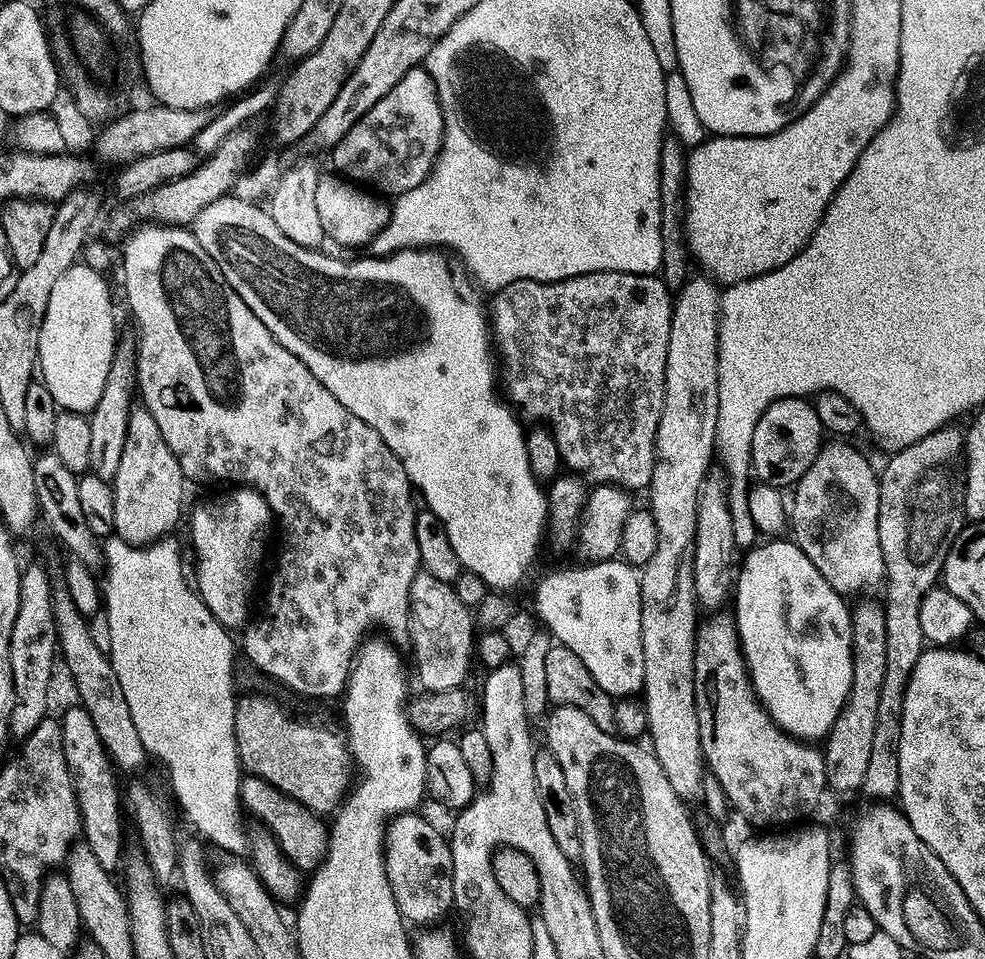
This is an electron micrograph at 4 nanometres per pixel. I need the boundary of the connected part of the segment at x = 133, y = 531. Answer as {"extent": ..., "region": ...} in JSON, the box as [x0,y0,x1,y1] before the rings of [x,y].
{"extent":[110,407,186,544],"region":[[[133,407],[126,430],[126,446],[122,446],[122,462],[118,462],[118,474],[110,483],[114,500],[113,529],[115,535],[128,544],[152,544],[167,537],[172,532],[171,528],[179,522],[180,511],[184,508],[186,477],[180,469],[178,458],[170,450],[170,446],[166,446],[166,438],[162,438],[162,430],[158,430],[154,414],[150,414],[146,407]]]}

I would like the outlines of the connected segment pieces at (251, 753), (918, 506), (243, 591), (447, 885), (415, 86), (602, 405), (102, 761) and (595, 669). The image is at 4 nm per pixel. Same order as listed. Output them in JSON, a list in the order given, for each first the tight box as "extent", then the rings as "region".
[{"extent":[236,695,354,814],"region":[[[241,695],[236,702],[236,742],[241,765],[317,814],[332,814],[339,809],[354,772],[345,737],[337,732],[291,716],[268,696]]]},{"extent":[878,426,966,732],"region":[[[956,426],[939,428],[922,438],[918,442],[914,442],[910,446],[893,451],[892,456],[888,460],[888,465],[883,469],[879,469],[880,477],[880,501],[878,502],[878,542],[882,546],[882,558],[884,559],[884,579],[886,581],[886,589],[888,593],[882,599],[882,607],[884,609],[884,617],[886,618],[886,675],[882,677],[882,694],[878,694],[878,723],[884,724],[884,728],[880,728],[880,732],[892,732],[892,724],[896,724],[896,720],[902,720],[902,706],[906,702],[906,686],[910,682],[910,674],[914,670],[914,666],[918,662],[918,658],[926,650],[926,641],[922,634],[922,621],[918,618],[918,610],[922,610],[922,598],[926,598],[926,594],[931,588],[937,587],[938,581],[941,579],[944,571],[944,564],[947,562],[948,552],[952,548],[957,536],[966,525],[966,465],[964,463],[964,437],[963,431],[956,429]]]},{"extent":[190,486,274,630],"region":[[[238,486],[230,491],[224,498],[198,505],[192,512],[190,528],[196,554],[194,588],[214,618],[228,630],[235,630],[249,619],[248,603],[256,584],[256,570],[274,517],[264,496],[255,488]]]},{"extent":[384,814,453,926],"region":[[[405,814],[402,816],[397,816],[395,819],[389,823],[386,829],[386,847],[384,849],[384,865],[386,866],[386,870],[388,871],[388,881],[390,882],[390,886],[392,887],[392,893],[394,894],[394,902],[398,906],[398,910],[400,911],[400,915],[404,917],[405,921],[409,925],[412,924],[424,924],[420,926],[432,926],[437,922],[443,921],[440,920],[444,915],[447,914],[448,908],[453,907],[452,902],[452,846],[451,843],[446,839],[446,836],[442,833],[438,833],[435,830],[435,823],[432,820],[423,820],[420,817],[420,814]]]},{"extent":[331,67,444,198],"region":[[[427,67],[411,68],[382,98],[363,116],[352,129],[331,149],[332,164],[339,175],[377,193],[389,192],[392,198],[414,190],[428,175],[444,144],[444,115],[440,95],[434,78]]]},{"extent":[490,272,673,490],"region":[[[587,272],[581,276],[571,276],[565,280],[551,280],[549,284],[541,280],[519,280],[510,282],[499,289],[490,300],[490,327],[494,337],[494,348],[499,359],[504,359],[502,368],[502,388],[513,405],[520,404],[518,412],[525,421],[536,420],[537,425],[547,426],[558,442],[560,459],[568,464],[573,473],[584,477],[585,481],[597,484],[619,484],[629,490],[647,489],[652,483],[656,465],[656,435],[658,422],[662,418],[664,405],[664,383],[666,382],[666,350],[670,346],[672,329],[673,293],[668,291],[659,275],[643,276],[637,272]]]},{"extent":[59,707,124,873],"region":[[[72,707],[59,717],[62,730],[62,750],[66,754],[66,766],[72,775],[72,785],[76,791],[76,801],[80,811],[82,840],[98,858],[98,863],[115,873],[124,852],[124,820],[120,817],[120,788],[116,785],[117,769],[94,721],[84,707]]]},{"extent":[534,558,644,698],"region":[[[620,558],[584,562],[581,568],[560,568],[540,580],[536,588],[534,616],[545,629],[552,631],[557,645],[574,650],[590,670],[594,682],[613,698],[635,697],[644,686],[642,652],[642,594],[640,574],[633,565]]]}]

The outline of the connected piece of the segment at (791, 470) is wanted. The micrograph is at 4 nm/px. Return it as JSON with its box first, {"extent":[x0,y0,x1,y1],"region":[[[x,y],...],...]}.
{"extent":[752,396,822,490],"region":[[[787,396],[784,400],[775,400],[768,409],[758,418],[758,426],[754,426],[754,442],[752,443],[752,470],[755,479],[762,484],[771,484],[781,490],[795,485],[797,480],[806,474],[806,470],[814,462],[822,447],[822,429],[818,422],[815,407],[807,399]]]}

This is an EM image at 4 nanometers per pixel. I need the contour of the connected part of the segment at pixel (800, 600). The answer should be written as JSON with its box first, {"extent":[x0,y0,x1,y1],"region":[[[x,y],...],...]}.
{"extent":[734,538,852,742],"region":[[[784,538],[769,539],[772,540],[769,544],[757,543],[745,555],[749,556],[745,558],[744,565],[742,565],[743,560],[739,565],[738,575],[734,580],[734,600],[736,596],[734,619],[740,635],[740,648],[744,652],[744,661],[748,667],[748,676],[752,679],[752,689],[755,690],[757,698],[760,699],[767,712],[772,715],[774,723],[789,736],[794,736],[801,742],[820,742],[827,737],[828,731],[834,726],[834,722],[840,711],[843,710],[846,698],[850,694],[852,685],[852,613],[849,601],[836,592],[834,586],[830,586],[830,582],[826,582],[826,578],[822,578],[822,574],[818,574],[818,566],[814,566],[814,562],[810,562],[810,558],[806,558],[806,554],[801,551],[800,547],[791,539],[780,539]]]}

